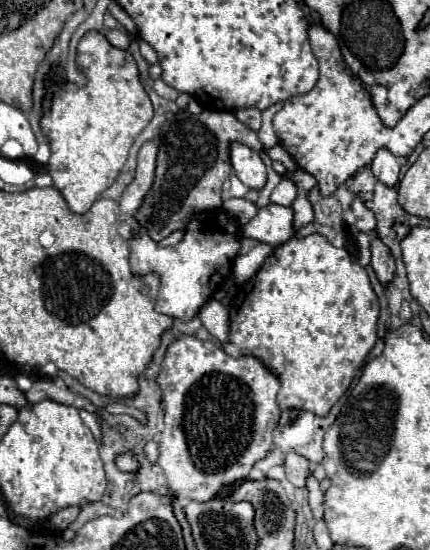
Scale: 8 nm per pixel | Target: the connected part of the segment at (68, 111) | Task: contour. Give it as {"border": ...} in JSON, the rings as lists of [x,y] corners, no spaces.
{"border":[[[91,30],[79,40],[75,62],[85,74],[87,86],[63,84],[61,88],[57,88],[51,110],[41,118],[41,130],[49,138],[49,146],[51,146],[47,172],[55,182],[53,186],[63,194],[63,198],[67,200],[73,212],[85,214],[93,206],[93,202],[99,198],[99,194],[117,180],[123,164],[127,162],[127,154],[133,140],[153,118],[153,106],[145,88],[139,82],[139,68],[133,56],[125,50],[111,46],[101,32]]]}

